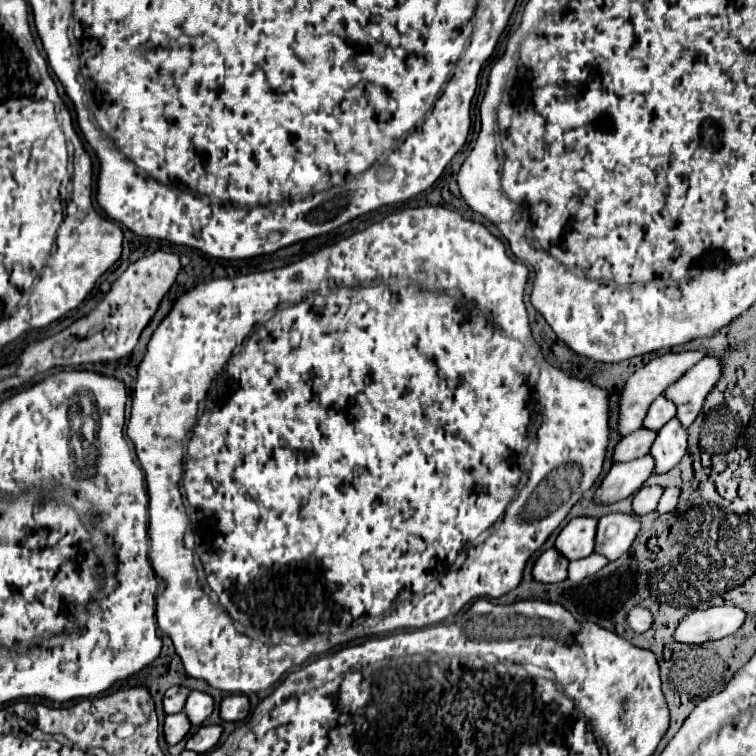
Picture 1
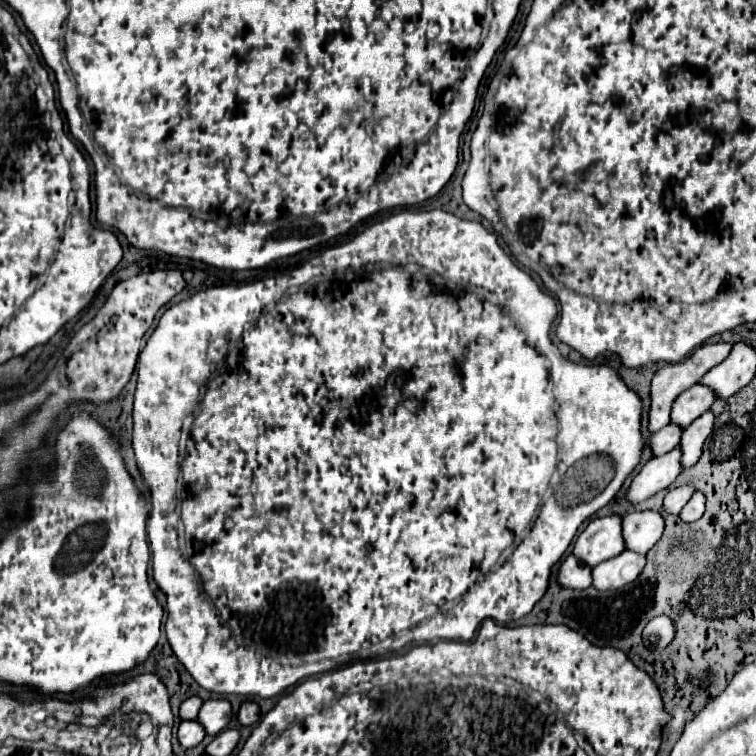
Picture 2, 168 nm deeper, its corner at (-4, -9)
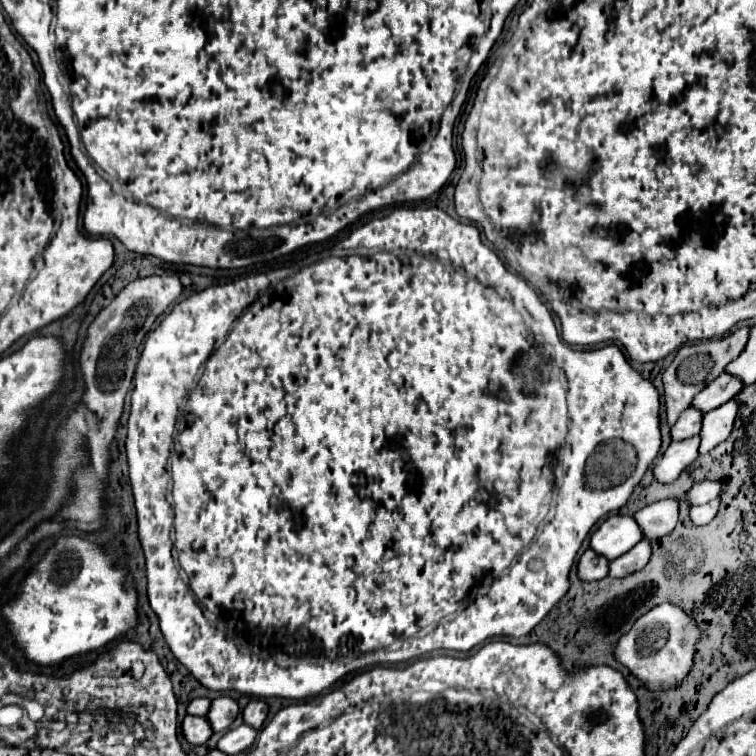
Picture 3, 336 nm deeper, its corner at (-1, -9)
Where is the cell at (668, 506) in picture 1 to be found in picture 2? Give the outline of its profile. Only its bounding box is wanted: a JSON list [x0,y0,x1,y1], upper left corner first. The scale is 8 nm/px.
[680,492,706,522]

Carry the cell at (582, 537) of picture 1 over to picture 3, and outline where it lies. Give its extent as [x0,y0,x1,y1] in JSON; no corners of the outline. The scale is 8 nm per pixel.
[591,516,643,560]

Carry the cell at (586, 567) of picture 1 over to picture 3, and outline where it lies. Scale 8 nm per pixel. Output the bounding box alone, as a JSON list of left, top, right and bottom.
[609,538,653,578]

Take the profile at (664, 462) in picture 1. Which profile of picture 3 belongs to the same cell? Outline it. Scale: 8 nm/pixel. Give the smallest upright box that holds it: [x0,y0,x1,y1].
[699,400,739,454]

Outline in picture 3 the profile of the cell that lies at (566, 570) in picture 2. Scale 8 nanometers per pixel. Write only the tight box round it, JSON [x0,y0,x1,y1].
[577,548,609,580]

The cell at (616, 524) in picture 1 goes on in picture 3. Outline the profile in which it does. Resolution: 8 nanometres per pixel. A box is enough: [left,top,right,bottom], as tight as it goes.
[635,498,679,540]

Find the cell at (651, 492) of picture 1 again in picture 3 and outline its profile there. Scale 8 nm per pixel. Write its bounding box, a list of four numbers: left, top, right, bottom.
[689,480,723,504]

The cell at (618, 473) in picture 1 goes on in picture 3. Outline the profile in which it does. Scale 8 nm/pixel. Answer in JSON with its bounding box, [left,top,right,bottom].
[653,434,701,484]

